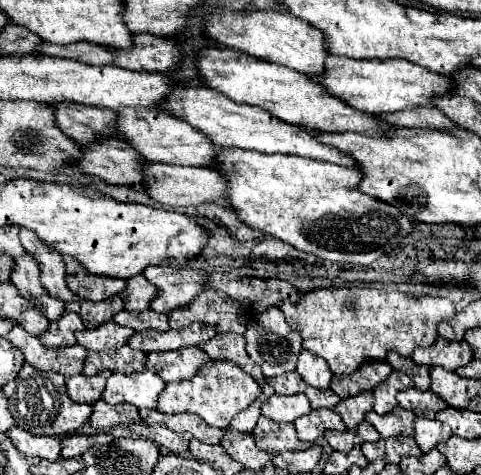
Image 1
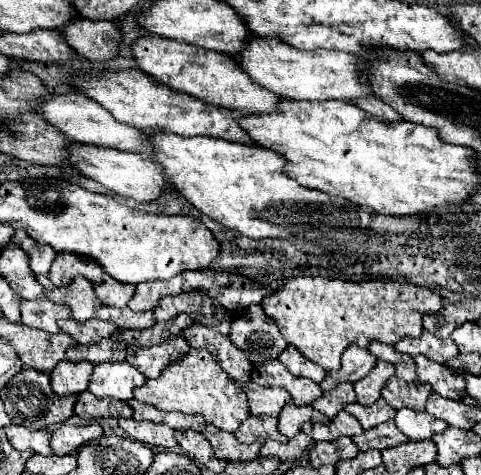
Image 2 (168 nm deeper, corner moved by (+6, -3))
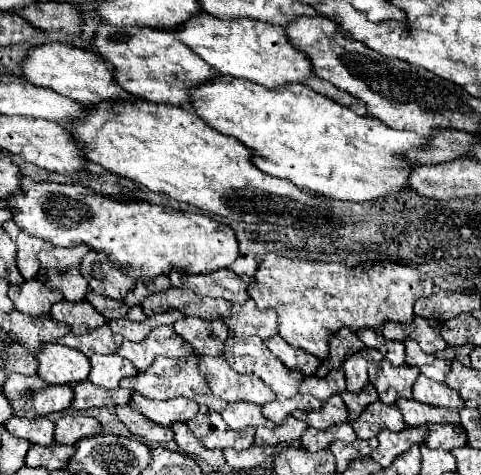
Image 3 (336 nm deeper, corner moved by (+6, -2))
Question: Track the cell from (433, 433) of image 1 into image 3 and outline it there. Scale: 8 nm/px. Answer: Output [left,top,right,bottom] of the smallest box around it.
[398,399,458,427]

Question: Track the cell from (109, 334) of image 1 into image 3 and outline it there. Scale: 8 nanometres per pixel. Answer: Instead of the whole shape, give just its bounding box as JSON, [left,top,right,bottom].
[50,299,106,335]

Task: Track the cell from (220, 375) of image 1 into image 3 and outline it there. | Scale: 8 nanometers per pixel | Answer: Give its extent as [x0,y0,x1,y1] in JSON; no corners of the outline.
[120,353,226,411]

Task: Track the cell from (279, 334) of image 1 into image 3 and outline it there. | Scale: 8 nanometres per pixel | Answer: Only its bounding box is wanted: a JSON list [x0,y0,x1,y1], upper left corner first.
[224,299,278,339]

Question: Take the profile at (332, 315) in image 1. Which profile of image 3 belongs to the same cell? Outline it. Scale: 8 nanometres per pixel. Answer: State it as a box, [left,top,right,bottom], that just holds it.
[248,253,432,359]

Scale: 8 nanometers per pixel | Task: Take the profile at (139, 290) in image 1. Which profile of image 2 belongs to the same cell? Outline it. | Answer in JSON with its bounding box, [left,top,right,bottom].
[96,274,134,308]

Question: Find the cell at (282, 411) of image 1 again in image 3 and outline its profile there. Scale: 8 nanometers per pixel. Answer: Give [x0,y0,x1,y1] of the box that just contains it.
[200,357,276,405]

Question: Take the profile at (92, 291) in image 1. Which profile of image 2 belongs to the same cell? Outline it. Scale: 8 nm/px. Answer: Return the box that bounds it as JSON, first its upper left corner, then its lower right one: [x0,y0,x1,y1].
[48,252,103,287]

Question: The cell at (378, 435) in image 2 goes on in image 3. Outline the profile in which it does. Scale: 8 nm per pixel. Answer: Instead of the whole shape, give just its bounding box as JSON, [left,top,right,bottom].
[352,401,404,439]

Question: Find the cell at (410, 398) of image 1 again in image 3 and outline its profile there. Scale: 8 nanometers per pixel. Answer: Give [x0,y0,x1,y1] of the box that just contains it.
[368,359,420,405]

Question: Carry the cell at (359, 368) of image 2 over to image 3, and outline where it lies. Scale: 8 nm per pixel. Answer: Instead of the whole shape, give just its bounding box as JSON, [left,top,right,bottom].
[318,331,364,377]

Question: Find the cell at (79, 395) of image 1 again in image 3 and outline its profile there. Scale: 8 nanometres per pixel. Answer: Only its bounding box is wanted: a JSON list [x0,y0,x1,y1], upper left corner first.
[34,343,90,385]

